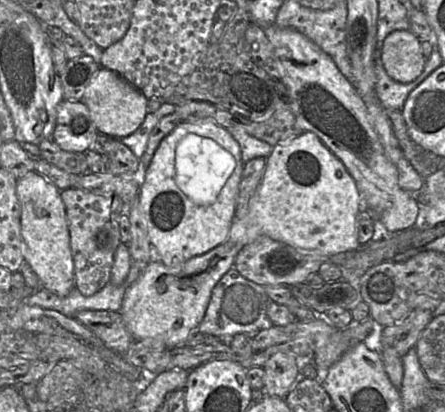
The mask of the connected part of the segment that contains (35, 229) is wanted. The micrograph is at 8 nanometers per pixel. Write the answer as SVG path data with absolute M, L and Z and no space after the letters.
M37 171L18 179L16 186L20 203L21 235L26 261L40 280L41 287L58 296L67 296L74 288L74 265L64 203L59 190Z

